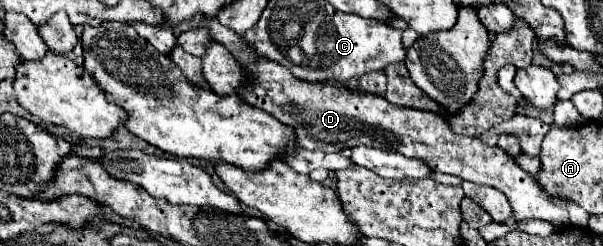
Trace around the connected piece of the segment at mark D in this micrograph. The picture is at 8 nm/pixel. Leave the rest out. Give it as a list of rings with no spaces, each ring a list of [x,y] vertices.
[[[210,20],[210,24],[200,26],[206,26],[216,42],[230,48],[230,52],[234,52],[234,56],[252,76],[252,82],[238,90],[242,100],[254,104],[256,108],[262,108],[276,120],[282,120],[282,124],[292,126],[302,148],[320,152],[342,152],[344,148],[372,146],[388,152],[400,152],[408,158],[418,156],[438,172],[454,174],[462,180],[486,184],[504,192],[512,204],[516,220],[540,218],[554,224],[556,228],[566,228],[570,224],[568,212],[562,210],[554,202],[552,194],[548,194],[532,174],[520,168],[512,156],[508,156],[498,146],[484,144],[480,138],[464,138],[454,134],[450,130],[450,124],[440,114],[394,106],[382,96],[356,94],[346,88],[334,88],[330,84],[306,84],[304,80],[294,78],[292,72],[282,68],[280,64],[274,64],[250,52],[242,36],[230,32],[230,28],[222,28],[218,20]]]

